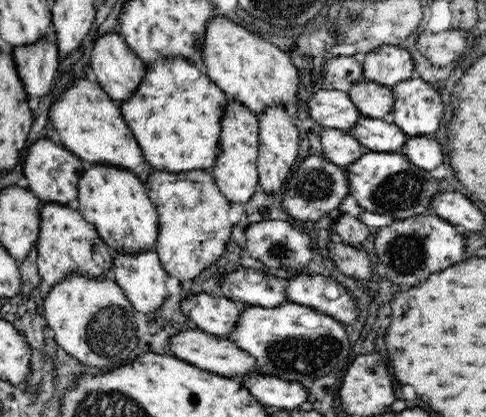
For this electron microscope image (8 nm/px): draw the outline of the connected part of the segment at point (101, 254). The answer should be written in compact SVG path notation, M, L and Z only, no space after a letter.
M56 202L42 204L39 238L37 239L37 268L42 281L54 287L72 274L86 278L113 279L115 251L104 243L93 223L88 223L79 210Z

